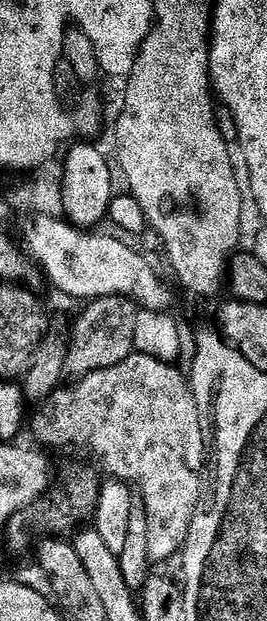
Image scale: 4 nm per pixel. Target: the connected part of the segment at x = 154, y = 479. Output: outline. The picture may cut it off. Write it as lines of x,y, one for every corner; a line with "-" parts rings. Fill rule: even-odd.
135,351
124,363
116,363
116,367
104,367
87,377
77,378
71,389
55,389
34,413
34,437
39,446
47,445
42,446
47,450
87,449
113,480
123,481
137,490
148,519
148,555
154,563
169,562
185,550
190,528
200,512
202,464
208,461
208,437
202,434
204,421
194,402
187,374
183,370
181,373
178,367

